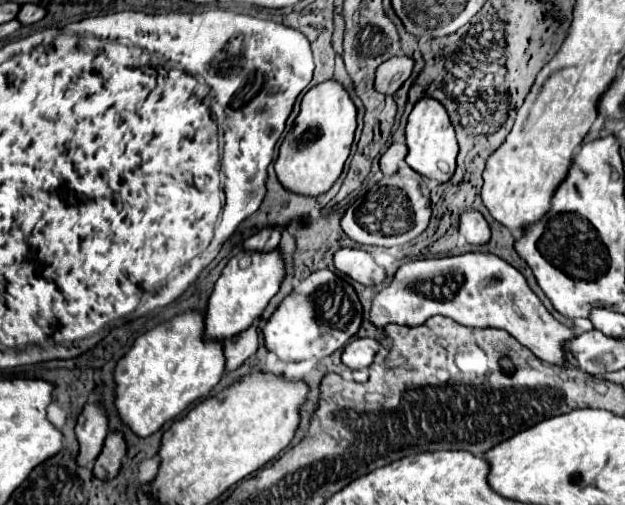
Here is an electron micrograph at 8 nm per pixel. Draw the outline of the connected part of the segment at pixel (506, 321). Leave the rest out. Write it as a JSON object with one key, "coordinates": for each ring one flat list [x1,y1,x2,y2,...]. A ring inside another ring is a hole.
{"coordinates":[[464,253,458,257,410,261,402,265,392,283,374,297,370,311,372,323,380,327,390,323,420,325,434,315,450,317,466,327,506,329,536,357,554,365,564,363,562,345,576,335,570,327,562,325,548,313,518,269,490,253],[428,283,442,285,428,291]]}

